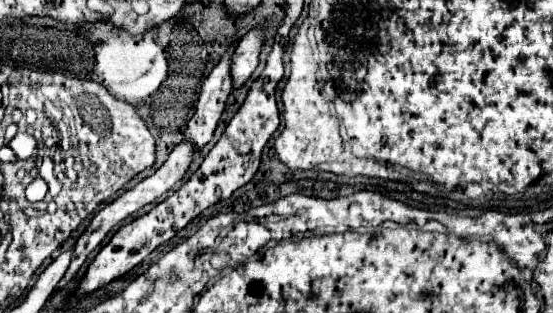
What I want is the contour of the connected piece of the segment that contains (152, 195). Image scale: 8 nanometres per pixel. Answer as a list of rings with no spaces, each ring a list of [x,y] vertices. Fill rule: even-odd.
[[[183,141],[183,143],[179,143],[171,153],[169,153],[169,157],[167,157],[167,161],[153,173],[153,175],[149,175],[149,177],[145,177],[143,181],[139,181],[135,187],[131,187],[131,189],[127,189],[123,195],[119,195],[115,201],[111,201],[109,205],[105,205],[93,219],[91,219],[91,223],[89,223],[89,227],[85,229],[85,233],[77,239],[77,245],[75,245],[75,253],[73,253],[73,259],[71,259],[71,265],[69,265],[69,269],[67,269],[67,273],[65,273],[65,277],[63,277],[63,281],[59,283],[59,287],[57,289],[61,289],[61,287],[65,287],[71,279],[73,279],[73,275],[79,271],[79,267],[85,263],[85,259],[87,259],[87,255],[107,237],[107,233],[115,227],[115,225],[119,225],[119,223],[123,223],[129,215],[133,215],[135,211],[139,211],[141,207],[145,207],[145,205],[149,205],[149,203],[153,203],[153,201],[157,201],[163,193],[167,193],[173,185],[177,185],[181,179],[183,179],[183,175],[187,173],[187,169],[189,169],[189,165],[191,165],[191,161],[193,161],[193,155],[195,155],[195,147],[193,147],[193,143],[189,143],[189,141]]]

